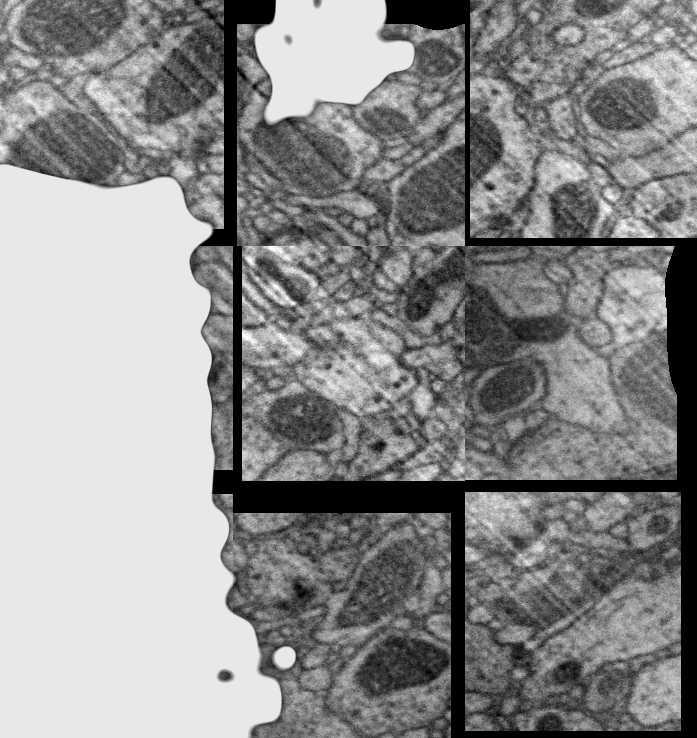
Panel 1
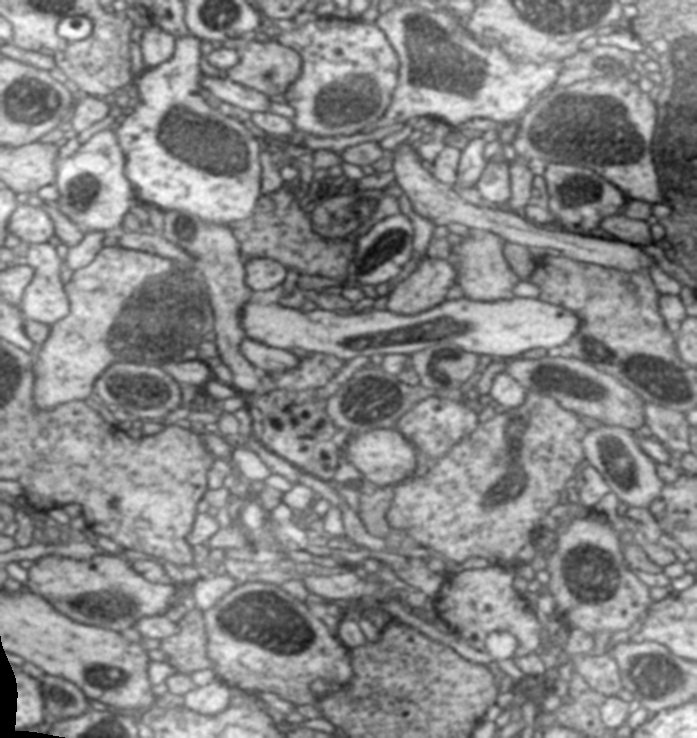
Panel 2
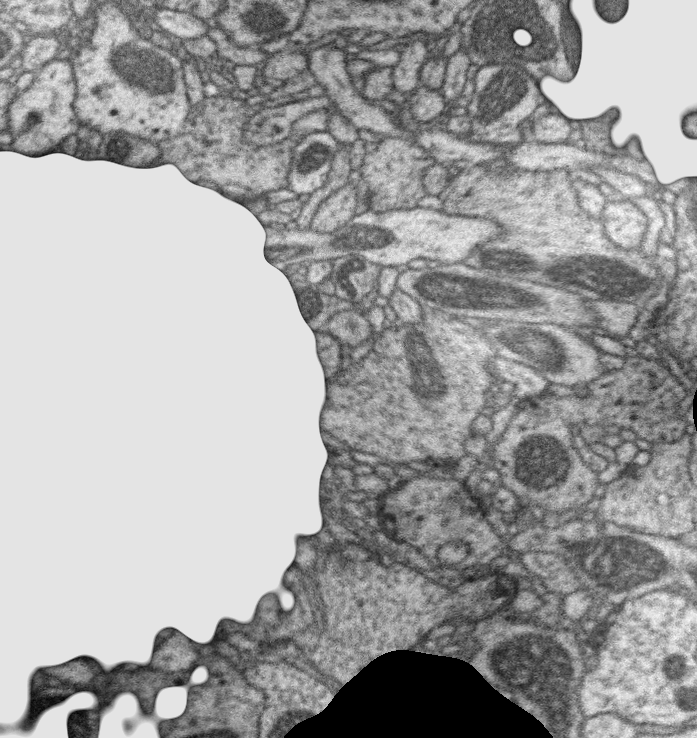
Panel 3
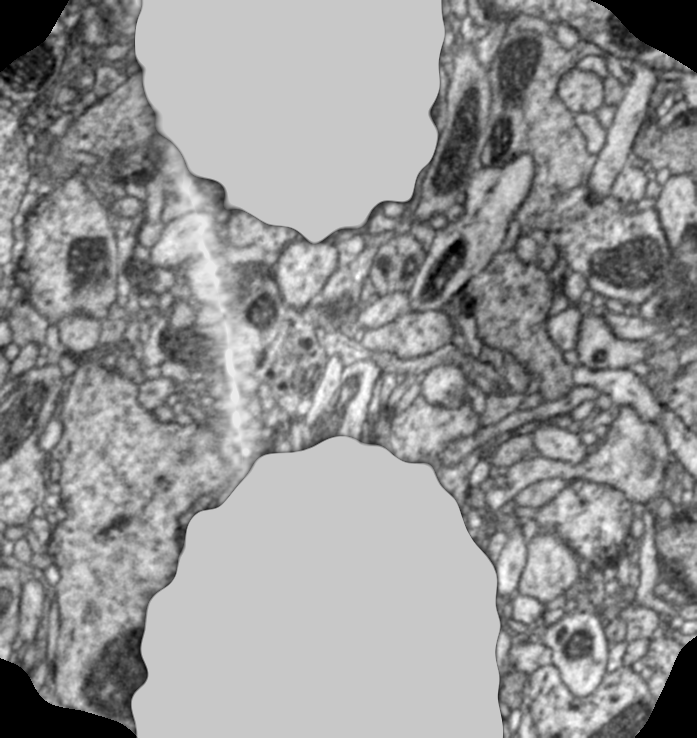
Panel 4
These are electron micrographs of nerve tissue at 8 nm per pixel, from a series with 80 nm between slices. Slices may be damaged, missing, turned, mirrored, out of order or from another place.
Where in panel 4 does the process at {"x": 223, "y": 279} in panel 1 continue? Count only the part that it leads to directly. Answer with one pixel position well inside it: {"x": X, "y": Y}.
{"x": 408, "y": 335}

